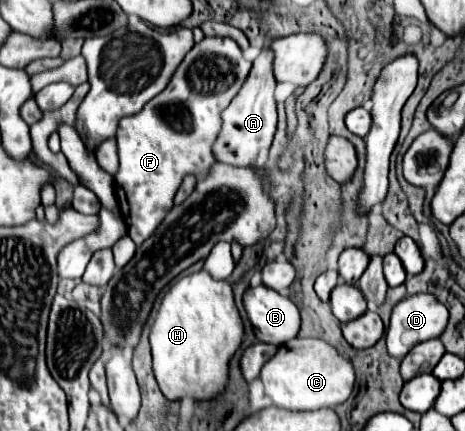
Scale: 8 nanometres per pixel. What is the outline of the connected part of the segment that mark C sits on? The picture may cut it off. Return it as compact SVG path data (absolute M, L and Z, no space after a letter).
M299 337L281 345L277 353L263 365L259 377L265 385L265 395L271 397L273 405L289 409L289 411L311 411L311 409L321 409L321 407L335 407L347 401L355 383L355 373L353 373L351 363L347 363L347 359L343 359L329 343L321 343L321 339L299 339Z

